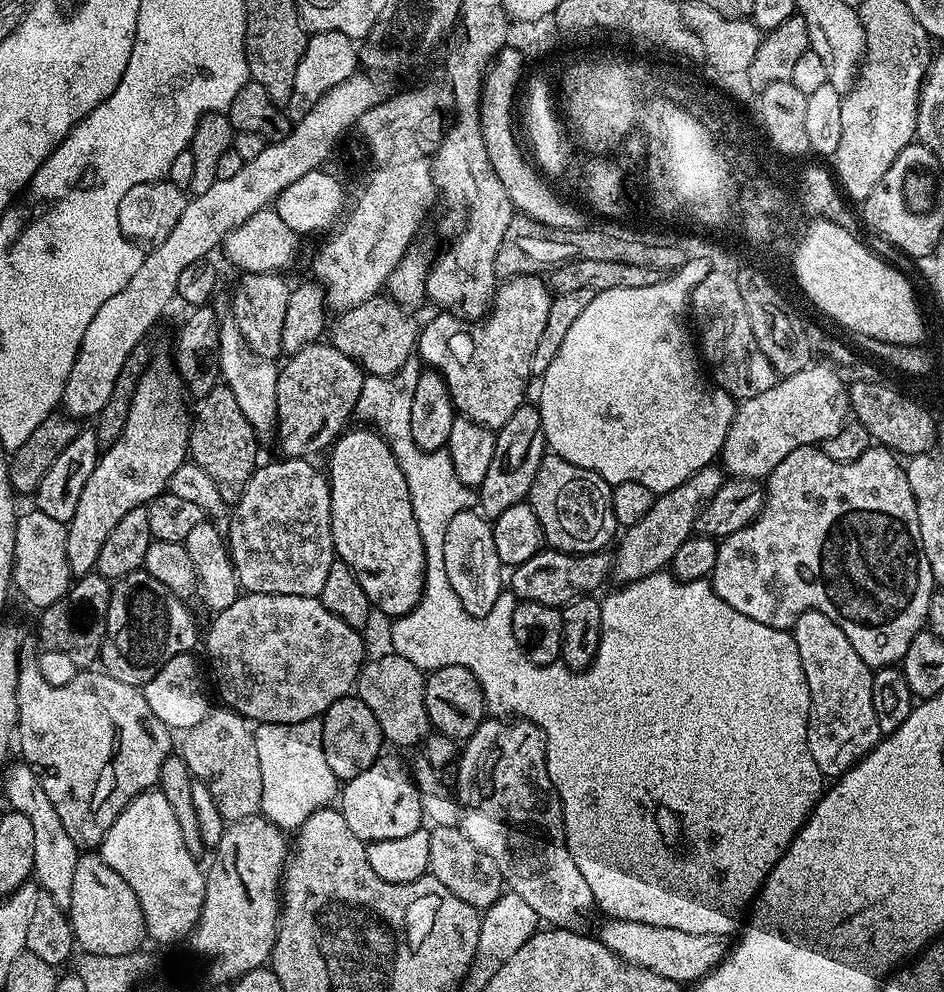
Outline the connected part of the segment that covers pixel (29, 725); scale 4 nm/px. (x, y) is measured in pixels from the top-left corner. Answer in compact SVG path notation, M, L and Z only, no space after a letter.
M25 655L18 670L18 718L15 739L20 744L23 763L32 767L40 780L50 806L58 813L66 834L74 838L77 849L96 850L106 838L110 826L138 794L155 789L160 782L162 762L173 755L173 733L150 710L143 691L103 670L80 670L66 686L50 686L38 670L36 656Z

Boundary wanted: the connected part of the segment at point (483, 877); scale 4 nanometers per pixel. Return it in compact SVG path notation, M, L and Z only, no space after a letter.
M434 826L430 834L429 875L436 877L446 890L457 895L462 902L478 910L485 910L501 901L500 895L505 895L506 885L502 874L498 874L498 866L478 850L458 826Z

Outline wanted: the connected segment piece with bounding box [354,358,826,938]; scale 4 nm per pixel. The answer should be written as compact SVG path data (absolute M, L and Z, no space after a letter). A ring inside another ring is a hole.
M408 359L403 366L396 373L388 376L373 376L367 375L362 386L362 393L360 393L358 402L356 403L355 417L362 422L369 422L384 440L390 446L395 460L398 462L399 469L402 470L403 477L406 478L407 490L410 493L410 502L414 511L414 519L417 521L418 532L422 538L423 552L424 552L424 593L420 596L419 602L415 609L407 612L404 616L397 617L391 624L392 626L392 644L393 651L407 661L412 662L418 666L421 671L429 672L434 669L441 669L442 666L466 666L474 674L474 678L480 684L480 689L484 695L484 707L493 717L496 718L519 718L522 720L529 720L534 722L541 728L544 735L548 737L548 757L546 758L546 766L550 774L550 782L554 782L556 793L560 796L560 805L564 811L564 837L568 843L570 854L574 858L574 862L578 866L578 870L582 870L582 878L586 878L586 883L590 885L590 894L597 909L601 908L605 913L605 917L613 918L615 920L629 920L630 922L646 922L650 926L670 926L670 930L686 930L686 934L714 934L715 936L722 936L725 938L731 937L733 933L741 927L741 917L745 915L746 909L755 900L760 893L760 887L764 885L764 880L770 874L770 870L778 862L778 858L782 858L782 854L790 846L790 842L798 834L798 830L808 820L808 815L812 812L812 808L820 800L826 791L826 777L818 770L818 765L814 763L814 758L810 758L810 746L808 745L808 719L810 718L810 686L806 686L806 674L802 674L802 658L798 658L798 646L794 642L791 631L775 628L774 626L762 626L762 622L754 622L754 618L746 618L746 614L738 614L738 610L734 610L734 606L726 606L726 602L722 602L722 598L718 598L718 594L712 589L711 583L708 580L677 580L672 575L671 571L661 570L650 574L641 580L635 580L629 584L617 587L617 592L612 592L608 597L603 597L600 600L600 609L602 610L602 638L598 642L598 652L592 660L592 665L588 668L573 670L566 667L563 662L555 664L535 664L530 662L530 658L526 658L526 654L522 654L522 650L518 646L518 642L514 638L514 630L512 629L512 608L506 606L497 606L488 611L487 616L472 616L462 606L458 596L452 593L452 600L444 600L444 596L440 596L440 592L436 592L436 588L432 588L432 580L436 580L436 576L444 576L444 580L440 580L440 584L450 584L450 580L446 575L446 564L442 553L442 546L445 545L446 527L450 524L450 520L459 512L469 511L473 509L478 502L477 493L466 487L457 474L454 472L453 463L450 462L449 454L445 449L439 449L432 452L423 452L414 442L413 436L410 434L410 413L411 403L413 402L414 389L417 386L417 380L422 371L422 364L419 359ZM452 616L464 616L464 620L468 620L470 626L470 656L466 660L460 660L460 652L464 652L464 648L460 648L460 644L464 644L464 632L460 632L460 628L456 628L456 624L448 624L448 620L452 620Z

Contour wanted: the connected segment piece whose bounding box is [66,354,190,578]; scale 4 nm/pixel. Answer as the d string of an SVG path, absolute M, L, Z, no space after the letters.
M160 354L153 355L138 382L138 390L134 390L130 414L118 442L101 451L94 474L86 478L74 518L66 526L66 558L73 577L79 578L95 569L98 550L102 550L102 542L106 542L110 530L118 526L128 511L147 506L165 491L174 470L189 459L190 408L184 405L184 400L186 392L175 363L169 357L167 360Z

